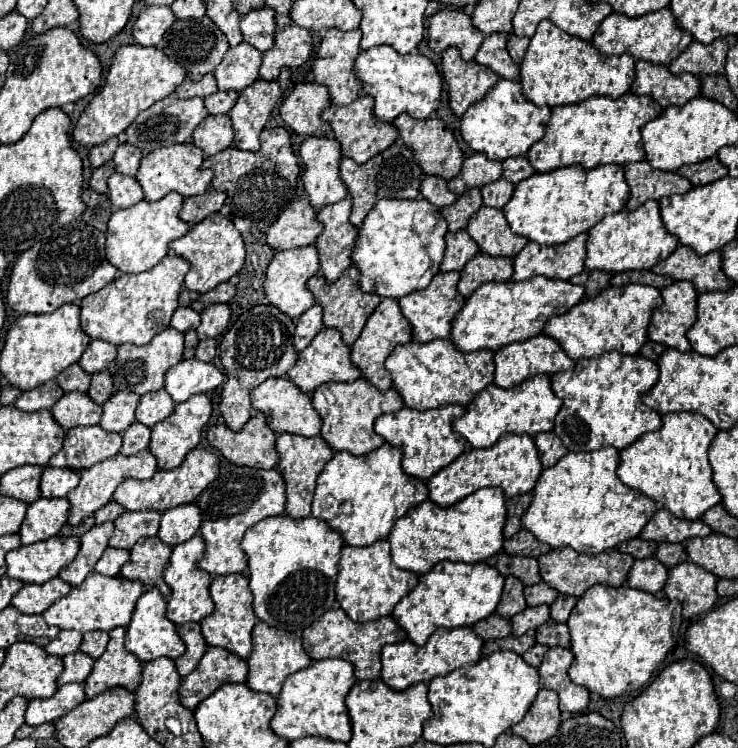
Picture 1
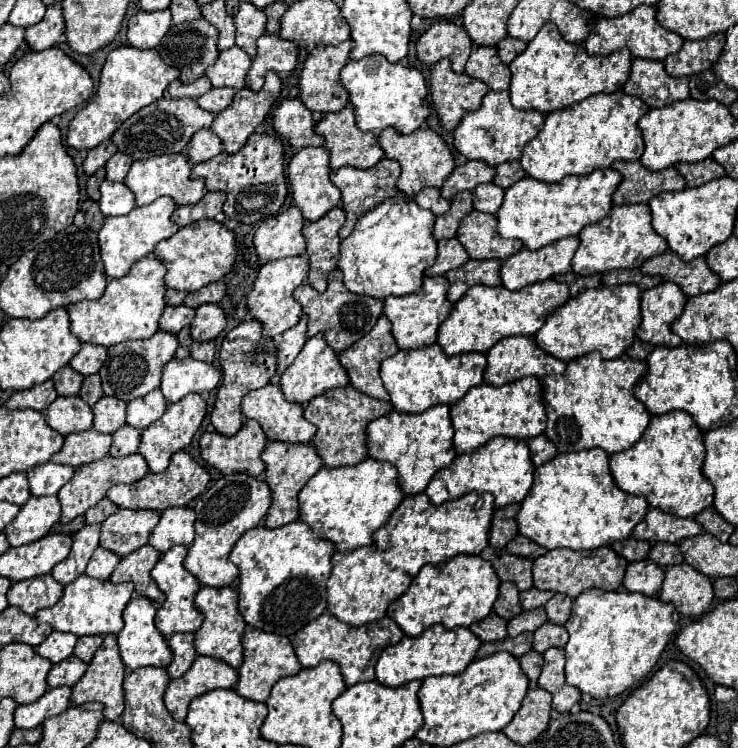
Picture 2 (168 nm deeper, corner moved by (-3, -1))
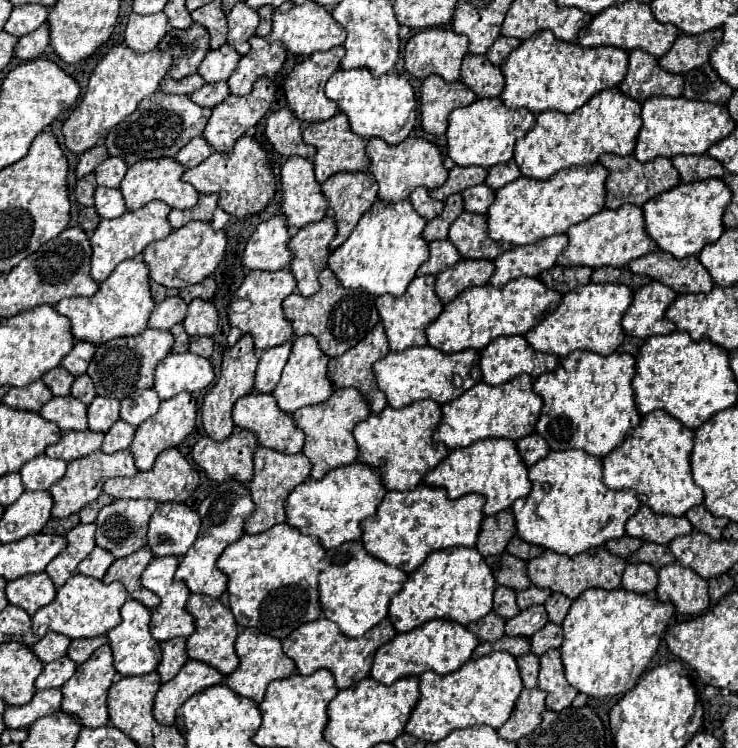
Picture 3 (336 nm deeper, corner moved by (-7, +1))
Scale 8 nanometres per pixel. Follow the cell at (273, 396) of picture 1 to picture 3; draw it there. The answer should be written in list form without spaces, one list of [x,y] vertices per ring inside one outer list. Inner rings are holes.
[[[249,392],[247,396],[243,396],[235,402],[231,416],[233,416],[235,426],[255,432],[259,444],[265,448],[271,448],[271,450],[277,450],[283,454],[297,454],[303,448],[303,432],[299,432],[299,428],[295,428],[291,414],[283,412],[271,394]]]

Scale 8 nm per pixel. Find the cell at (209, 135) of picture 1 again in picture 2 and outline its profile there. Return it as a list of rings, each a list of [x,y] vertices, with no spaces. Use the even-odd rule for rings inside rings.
[[[203,128],[199,130],[187,144],[185,152],[187,158],[193,162],[193,164],[199,164],[199,162],[205,162],[217,154],[223,152],[223,142],[221,138],[211,130],[211,128]]]

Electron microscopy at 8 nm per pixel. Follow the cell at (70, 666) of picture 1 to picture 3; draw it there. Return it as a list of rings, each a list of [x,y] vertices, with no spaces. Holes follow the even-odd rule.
[[[63,656],[57,662],[49,662],[41,676],[35,680],[35,690],[45,690],[45,688],[61,688],[77,670],[77,664]]]

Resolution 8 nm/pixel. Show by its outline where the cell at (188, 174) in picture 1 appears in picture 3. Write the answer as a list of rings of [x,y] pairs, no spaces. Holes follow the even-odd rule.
[[[173,158],[141,160],[135,166],[129,166],[129,170],[127,170],[127,174],[125,174],[125,178],[121,180],[121,186],[119,186],[119,190],[123,194],[123,200],[127,204],[127,210],[139,210],[153,200],[161,200],[175,210],[193,208],[199,200],[199,194],[191,184],[181,180],[183,172],[185,172],[185,168],[179,166],[179,162],[175,162]]]

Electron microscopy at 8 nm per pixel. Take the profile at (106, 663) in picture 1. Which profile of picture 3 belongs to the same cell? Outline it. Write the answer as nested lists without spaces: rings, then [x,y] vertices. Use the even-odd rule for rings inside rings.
[[[107,644],[99,650],[93,652],[93,656],[77,668],[77,672],[61,686],[61,712],[77,716],[79,724],[85,728],[99,728],[99,726],[107,726],[107,688],[113,684],[117,672],[113,668],[113,660],[111,660],[111,648],[107,648]]]

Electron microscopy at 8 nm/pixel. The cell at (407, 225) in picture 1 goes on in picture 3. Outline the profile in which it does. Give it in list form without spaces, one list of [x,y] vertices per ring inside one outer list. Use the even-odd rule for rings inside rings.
[[[377,200],[357,222],[351,236],[331,252],[329,270],[335,272],[343,288],[365,290],[373,296],[403,296],[409,282],[415,278],[415,272],[429,256],[427,242],[421,238],[425,224],[427,220],[413,212],[409,200],[397,204],[383,204]]]

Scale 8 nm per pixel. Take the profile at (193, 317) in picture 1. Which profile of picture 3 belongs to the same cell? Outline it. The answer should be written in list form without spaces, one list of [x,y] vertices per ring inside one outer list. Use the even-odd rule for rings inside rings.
[[[165,298],[161,304],[157,304],[149,316],[149,326],[151,328],[161,328],[161,330],[169,330],[175,324],[183,322],[183,316],[187,312],[187,304],[179,298]]]

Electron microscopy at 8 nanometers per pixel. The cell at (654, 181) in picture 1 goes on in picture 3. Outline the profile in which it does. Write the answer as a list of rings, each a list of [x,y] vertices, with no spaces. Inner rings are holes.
[[[601,154],[599,164],[603,164],[609,172],[607,180],[605,180],[605,208],[609,210],[617,210],[621,204],[635,204],[635,206],[643,206],[651,196],[657,196],[659,192],[671,190],[673,186],[677,186],[679,180],[679,172],[675,172],[673,164],[669,158],[655,158],[649,162],[639,162],[633,156],[615,156],[615,154]]]

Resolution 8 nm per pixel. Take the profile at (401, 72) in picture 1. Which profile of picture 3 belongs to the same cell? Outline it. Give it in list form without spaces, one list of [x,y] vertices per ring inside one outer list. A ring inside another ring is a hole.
[[[365,68],[355,70],[337,70],[327,86],[325,96],[337,104],[337,108],[347,116],[351,132],[361,138],[381,138],[387,144],[403,142],[417,122],[417,100],[411,84],[405,76],[399,74],[383,74],[373,78]]]

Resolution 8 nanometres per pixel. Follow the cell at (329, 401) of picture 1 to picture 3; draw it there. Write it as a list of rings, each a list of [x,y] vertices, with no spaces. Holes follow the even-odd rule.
[[[355,388],[335,390],[329,400],[317,404],[317,406],[305,406],[305,408],[299,408],[293,412],[295,426],[305,432],[303,454],[311,462],[309,476],[313,480],[319,480],[325,472],[329,472],[333,468],[353,464],[357,460],[357,444],[353,438],[353,428],[361,420],[365,420],[369,414],[371,412],[367,408],[367,402],[361,398],[359,392],[355,392]]]

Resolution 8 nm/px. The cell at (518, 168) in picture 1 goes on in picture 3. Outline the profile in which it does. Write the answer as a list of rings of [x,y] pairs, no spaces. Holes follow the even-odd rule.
[[[509,160],[509,162],[505,162],[505,164],[491,166],[491,168],[489,168],[489,174],[487,174],[487,178],[485,178],[485,184],[487,184],[489,188],[493,188],[493,190],[499,190],[499,188],[503,188],[505,184],[513,182],[515,178],[519,178],[519,176],[521,176],[521,172],[519,172],[515,160]]]

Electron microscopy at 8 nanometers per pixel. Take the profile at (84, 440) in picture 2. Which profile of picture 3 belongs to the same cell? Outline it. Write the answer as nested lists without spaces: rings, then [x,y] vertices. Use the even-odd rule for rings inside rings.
[[[93,430],[63,432],[57,444],[49,444],[45,448],[45,454],[51,458],[61,458],[65,462],[71,462],[99,450],[103,444],[103,436],[105,434],[93,432]]]

